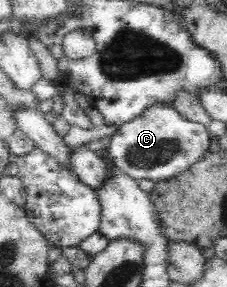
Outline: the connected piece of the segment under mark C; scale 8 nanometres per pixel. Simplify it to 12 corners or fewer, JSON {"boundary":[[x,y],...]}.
{"boundary":[[170,102],[110,138],[114,165],[164,182],[204,162],[210,133]]}

